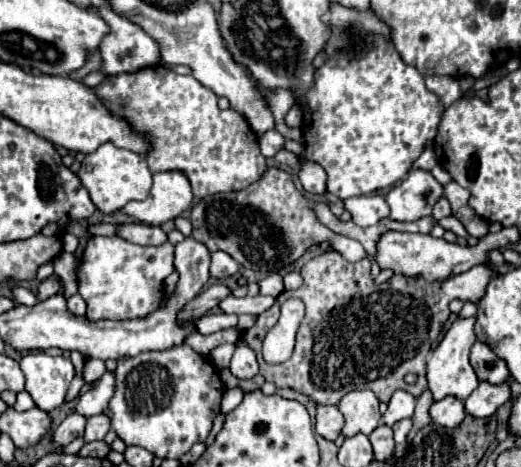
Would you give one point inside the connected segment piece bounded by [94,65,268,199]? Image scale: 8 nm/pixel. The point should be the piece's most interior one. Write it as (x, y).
(217, 151)

